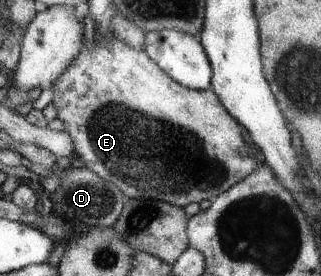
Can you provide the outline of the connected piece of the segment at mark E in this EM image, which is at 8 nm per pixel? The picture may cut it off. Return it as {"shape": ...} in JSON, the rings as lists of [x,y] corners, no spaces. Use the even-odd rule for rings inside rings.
{"shape":[[[96,37],[96,43],[93,47],[87,47],[83,44],[79,55],[71,61],[71,65],[65,69],[65,73],[53,83],[53,100],[51,103],[57,109],[57,119],[64,123],[64,131],[67,131],[73,139],[73,147],[75,153],[85,161],[86,167],[90,167],[103,181],[107,181],[116,185],[123,191],[127,198],[143,199],[159,199],[177,207],[185,207],[189,203],[200,203],[203,199],[212,200],[218,195],[224,193],[237,183],[253,175],[253,171],[257,171],[261,167],[261,161],[256,158],[258,149],[249,145],[241,134],[240,123],[233,119],[232,114],[221,103],[216,92],[211,90],[193,90],[192,88],[183,87],[180,83],[163,71],[144,51],[137,51],[133,47],[129,47],[128,43],[123,43],[121,38],[115,37]]]}

